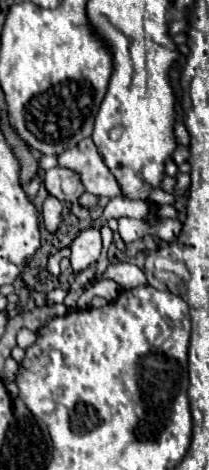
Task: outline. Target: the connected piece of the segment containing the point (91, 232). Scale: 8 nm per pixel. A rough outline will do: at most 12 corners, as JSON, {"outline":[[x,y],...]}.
{"outline":[[81,230],[71,244],[71,266],[81,274],[101,254],[101,234]]}

